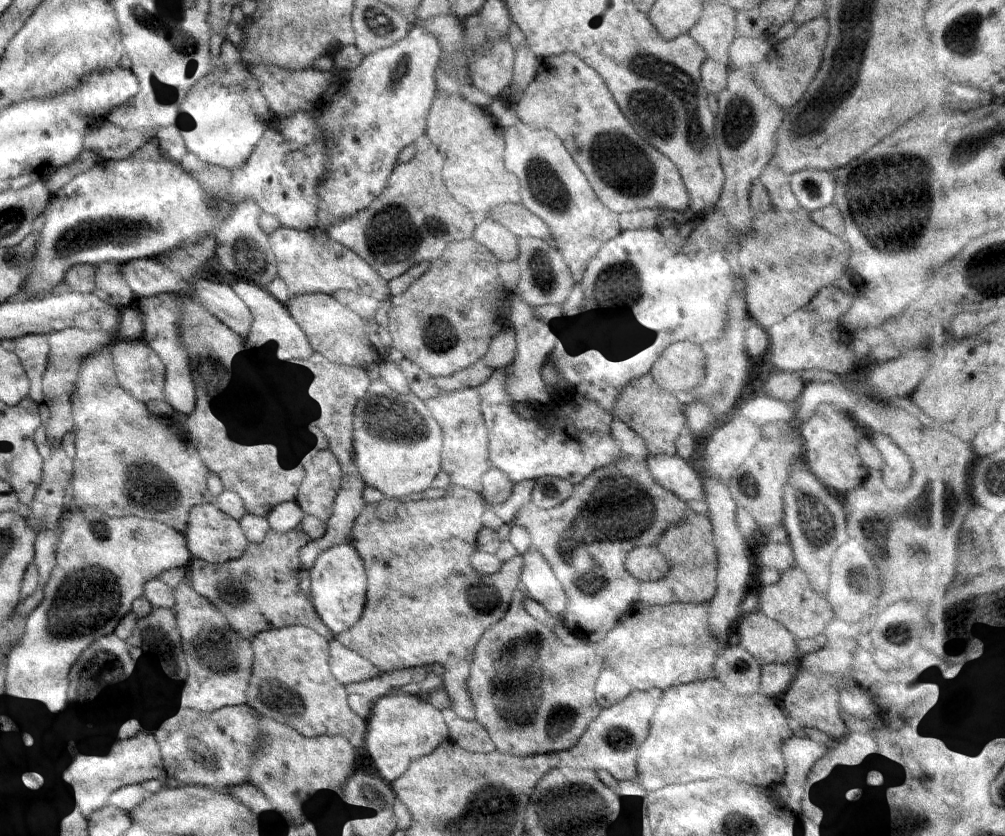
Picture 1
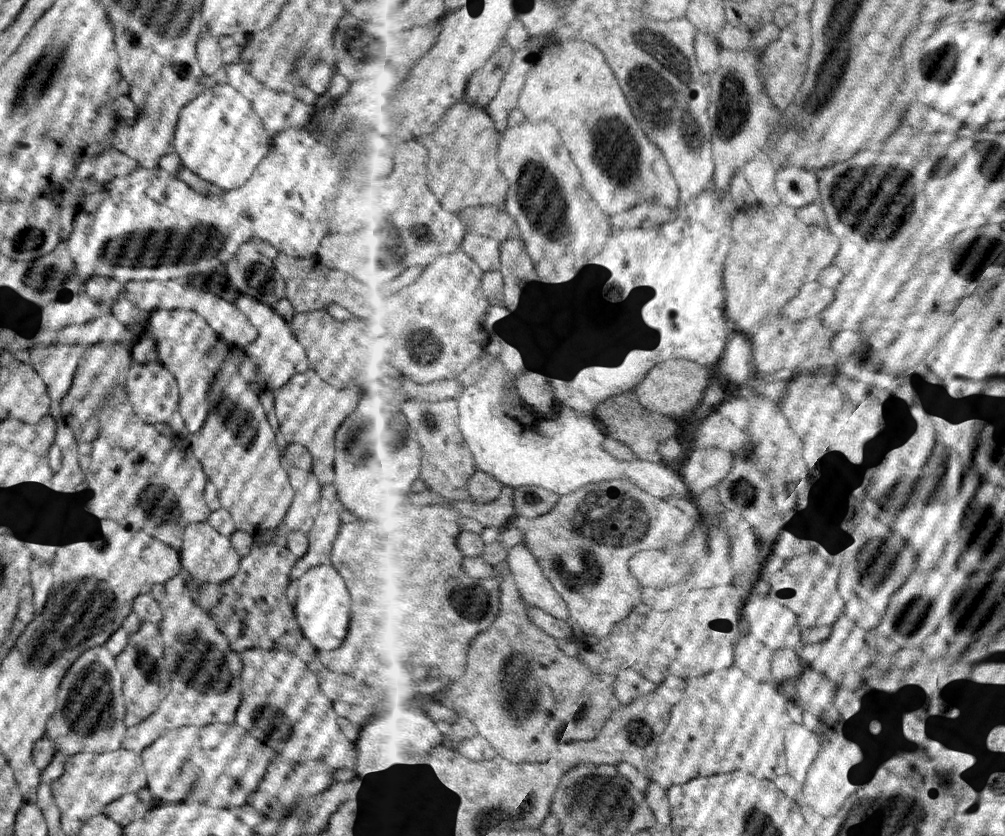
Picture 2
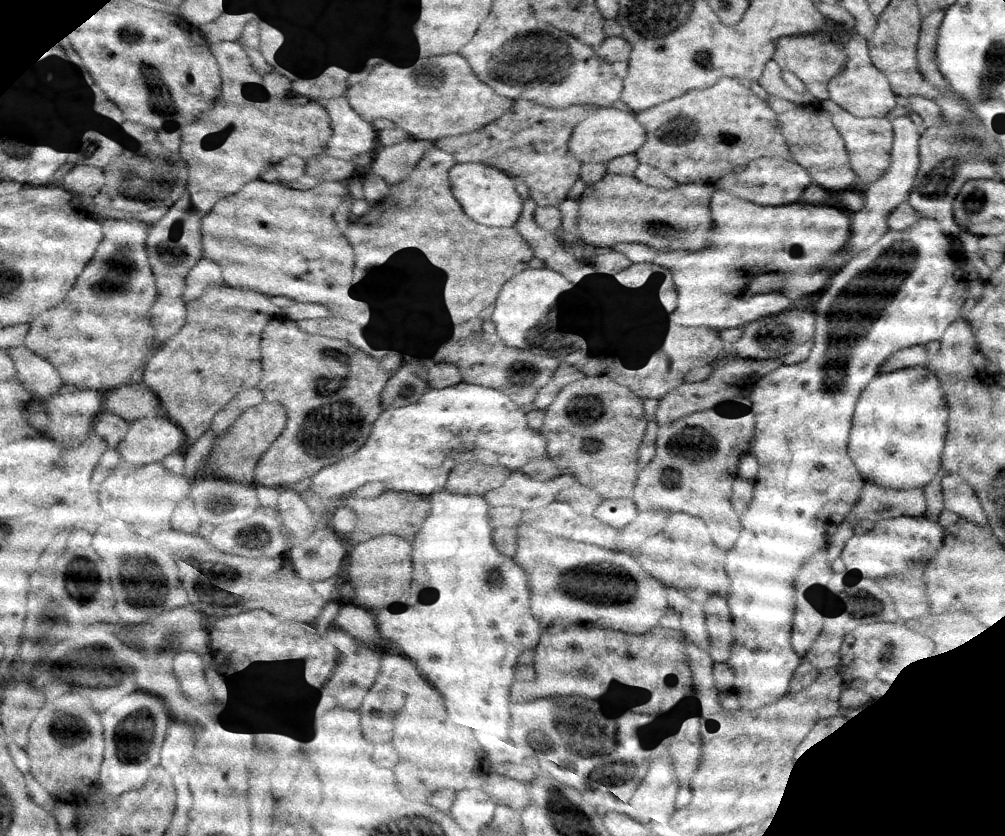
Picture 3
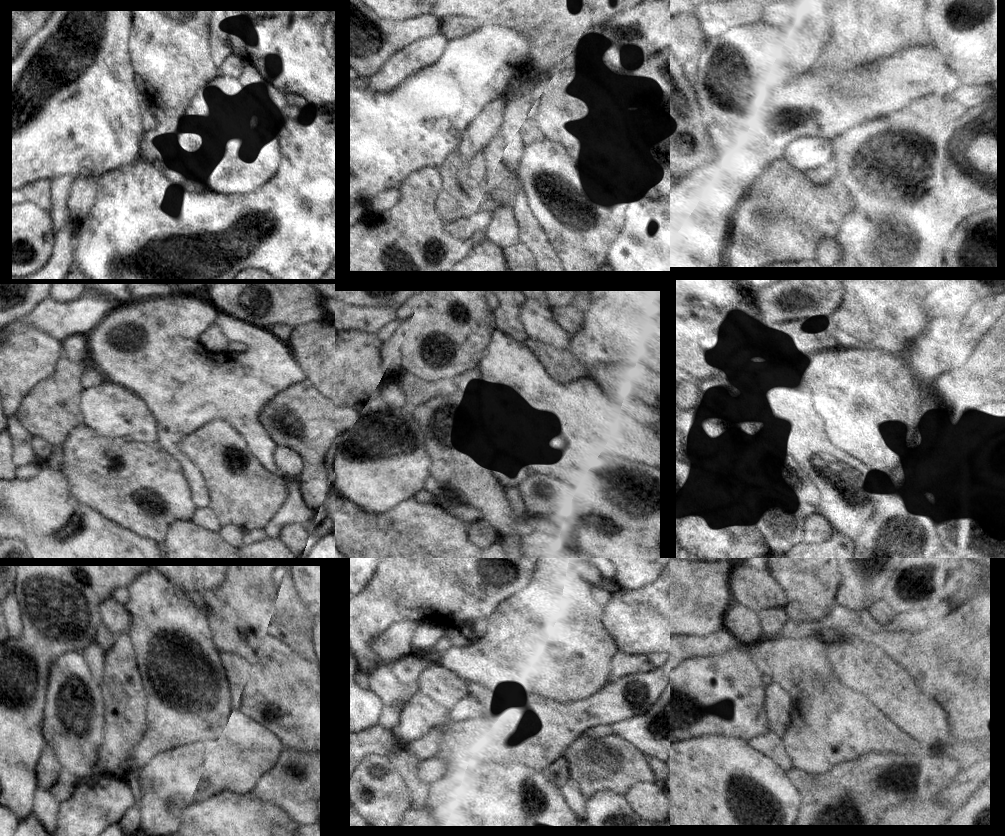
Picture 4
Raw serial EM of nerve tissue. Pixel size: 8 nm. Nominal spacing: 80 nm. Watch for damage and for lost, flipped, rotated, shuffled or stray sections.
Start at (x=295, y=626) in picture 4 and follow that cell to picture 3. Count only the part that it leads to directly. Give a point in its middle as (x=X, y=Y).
(x=528, y=141)

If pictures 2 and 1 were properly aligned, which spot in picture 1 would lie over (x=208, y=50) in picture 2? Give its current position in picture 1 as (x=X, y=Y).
(x=219, y=23)

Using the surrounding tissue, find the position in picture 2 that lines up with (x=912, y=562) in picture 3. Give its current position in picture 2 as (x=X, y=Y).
(x=284, y=38)

